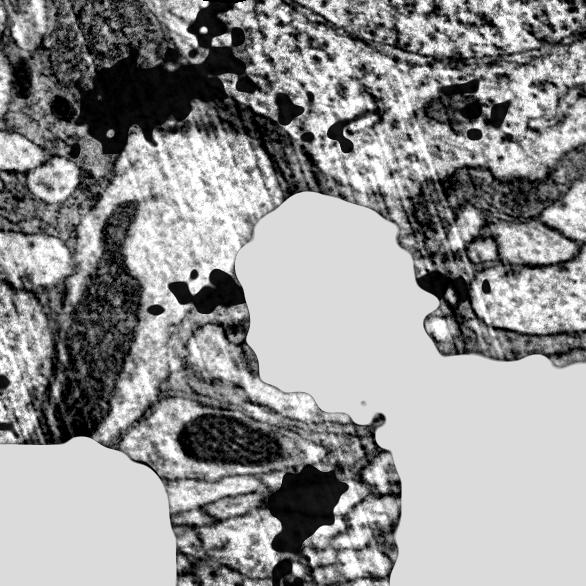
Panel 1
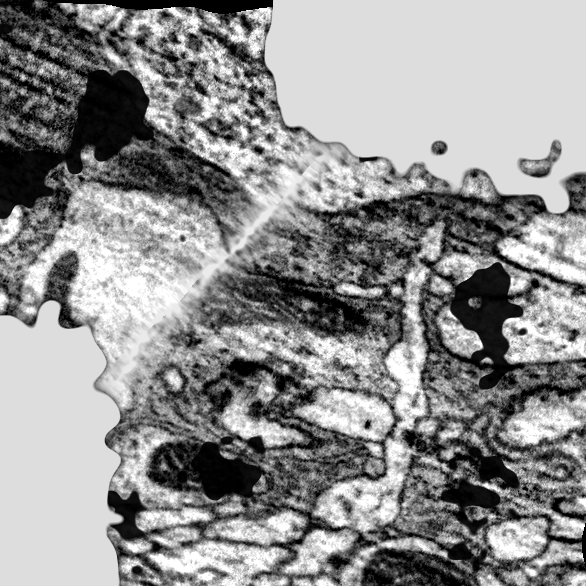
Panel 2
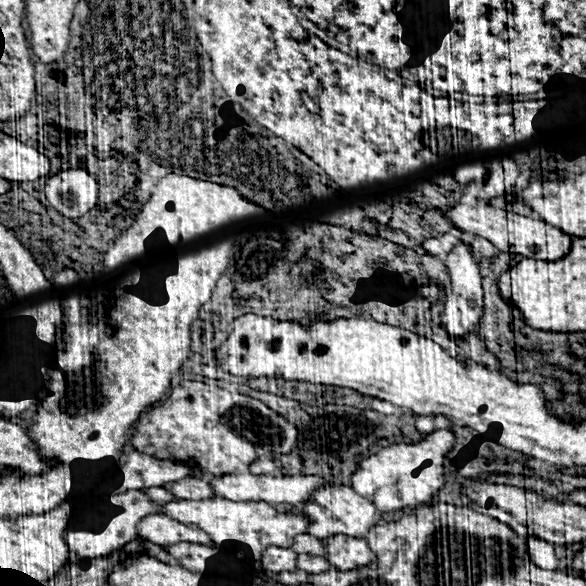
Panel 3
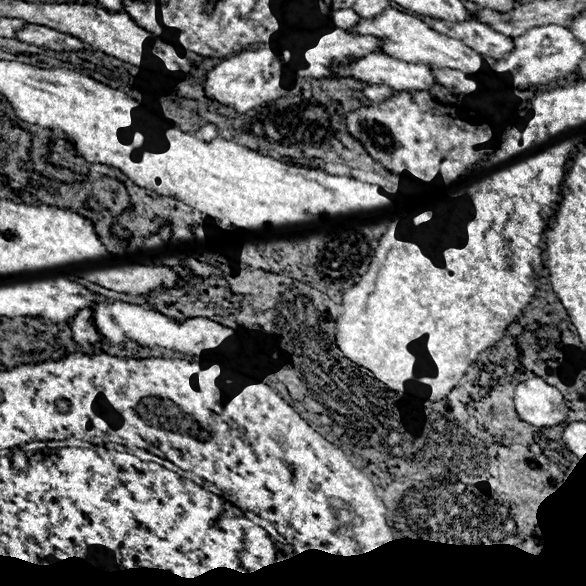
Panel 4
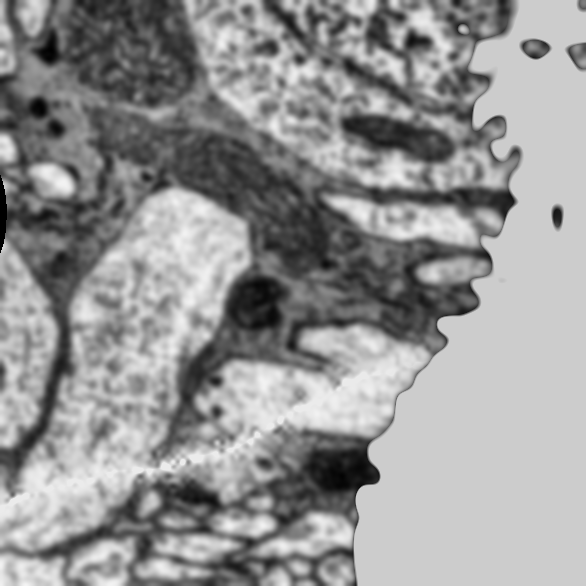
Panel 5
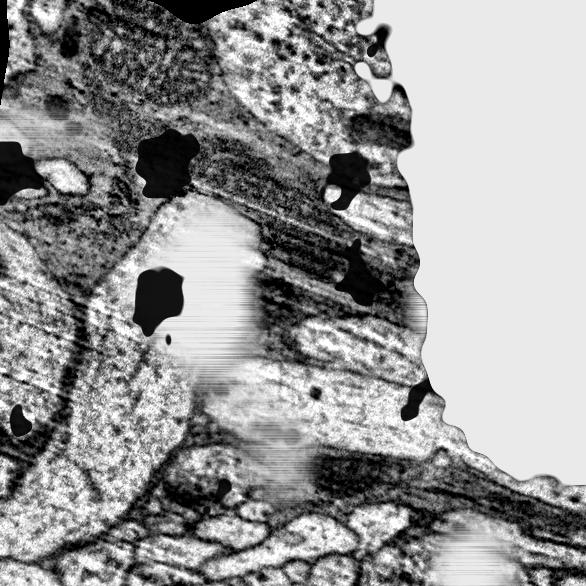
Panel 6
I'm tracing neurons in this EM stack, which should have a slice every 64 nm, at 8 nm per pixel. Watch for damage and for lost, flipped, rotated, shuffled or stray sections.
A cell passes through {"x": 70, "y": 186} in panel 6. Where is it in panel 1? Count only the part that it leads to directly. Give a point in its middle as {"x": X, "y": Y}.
{"x": 56, "y": 181}

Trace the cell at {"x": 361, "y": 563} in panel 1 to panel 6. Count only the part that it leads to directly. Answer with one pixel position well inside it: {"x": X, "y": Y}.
{"x": 334, "y": 574}

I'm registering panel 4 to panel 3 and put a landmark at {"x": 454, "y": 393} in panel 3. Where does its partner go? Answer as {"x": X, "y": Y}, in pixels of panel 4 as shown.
{"x": 177, "y": 155}

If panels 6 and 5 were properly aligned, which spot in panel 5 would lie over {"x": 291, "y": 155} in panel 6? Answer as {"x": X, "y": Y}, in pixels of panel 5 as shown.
{"x": 272, "y": 152}

